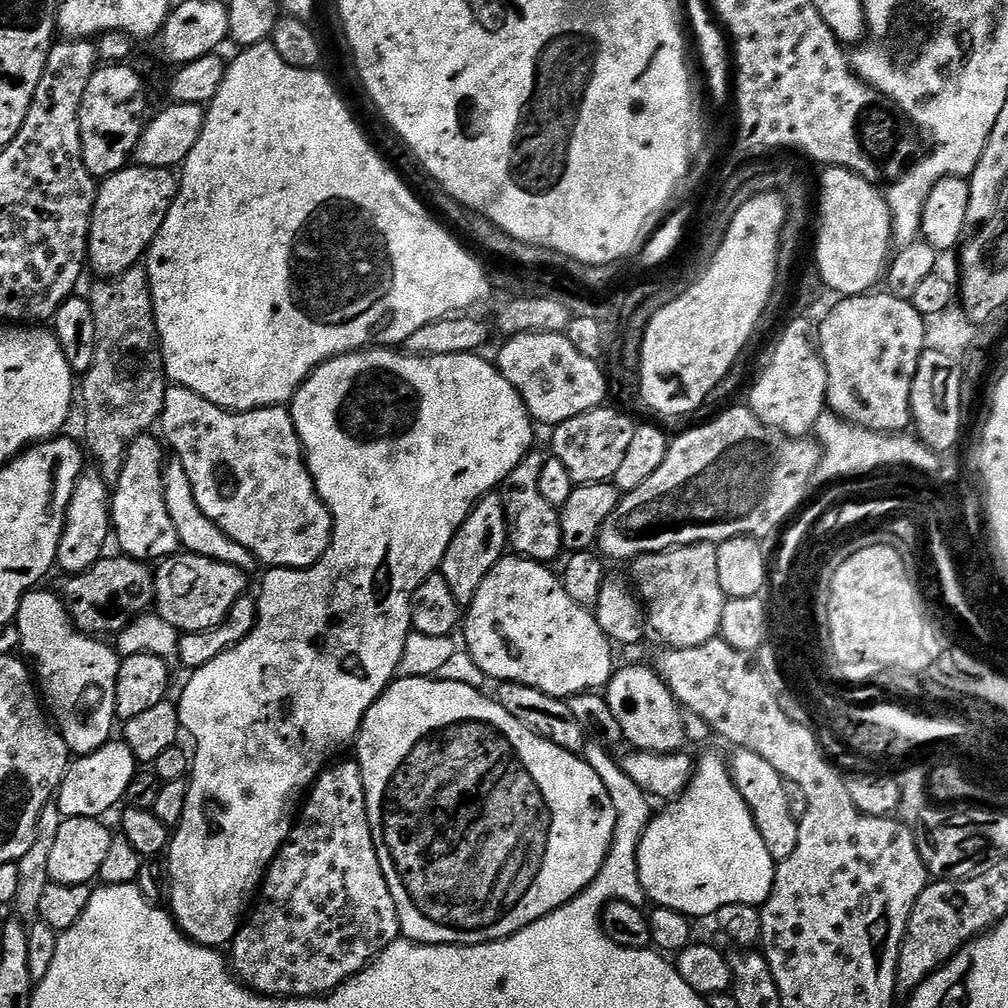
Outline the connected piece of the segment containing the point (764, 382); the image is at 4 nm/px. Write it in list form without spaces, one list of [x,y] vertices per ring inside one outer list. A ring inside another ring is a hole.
[[[792,320],[784,328],[784,333],[780,336],[780,341],[776,344],[776,349],[772,352],[772,357],[768,360],[768,365],[764,368],[764,373],[752,384],[752,389],[748,392],[747,407],[751,408],[755,416],[763,424],[776,428],[788,436],[807,437],[815,429],[820,416],[825,415],[828,395],[826,394],[826,366],[822,362],[817,345],[808,335],[814,332],[814,324],[808,320]]]

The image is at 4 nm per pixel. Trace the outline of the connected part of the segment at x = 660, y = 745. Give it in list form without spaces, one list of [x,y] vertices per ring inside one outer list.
[[[632,664],[629,668],[617,667],[606,685],[606,695],[610,710],[614,710],[614,718],[618,718],[618,726],[622,726],[625,741],[633,749],[641,752],[678,752],[685,747],[684,712],[653,667],[643,668],[640,664]]]

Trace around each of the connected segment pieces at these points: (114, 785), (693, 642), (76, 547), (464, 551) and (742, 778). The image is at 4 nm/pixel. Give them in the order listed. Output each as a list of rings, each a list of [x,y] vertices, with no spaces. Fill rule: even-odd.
[[[109,742],[94,750],[89,756],[81,756],[69,763],[64,773],[64,781],[54,797],[54,803],[60,808],[61,817],[100,818],[116,803],[121,803],[126,794],[126,786],[136,776],[138,765],[134,754],[123,742]]]
[[[691,544],[638,556],[631,561],[630,568],[631,583],[642,601],[647,627],[651,631],[653,628],[669,649],[702,646],[719,637],[726,597],[718,582],[715,544]]]
[[[85,467],[80,473],[68,509],[64,514],[64,528],[56,550],[56,564],[64,574],[79,574],[94,566],[105,555],[104,543],[110,540],[110,484],[99,468]]]
[[[496,494],[486,495],[454,534],[438,569],[439,575],[446,578],[446,586],[450,586],[450,594],[454,594],[460,605],[472,603],[474,594],[478,594],[478,586],[482,586],[486,574],[490,574],[494,565],[504,559],[508,547],[508,527],[501,497]]]
[[[745,748],[733,751],[730,756],[732,781],[742,794],[746,806],[750,806],[750,814],[758,826],[758,834],[762,834],[762,842],[766,842],[766,850],[770,850],[772,859],[779,862],[794,854],[794,846],[798,846],[798,822],[794,814],[790,814],[790,802],[786,799],[785,779],[766,762],[766,758],[754,754]]]

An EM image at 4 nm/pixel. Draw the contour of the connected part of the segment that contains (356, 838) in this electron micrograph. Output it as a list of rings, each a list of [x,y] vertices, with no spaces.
[[[355,759],[343,760],[325,767],[316,777],[292,825],[292,833],[264,873],[250,915],[231,942],[230,967],[236,979],[261,996],[326,996],[401,939],[398,910],[382,874],[370,830],[362,770]]]

